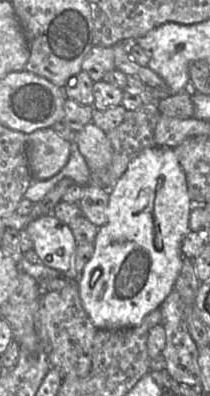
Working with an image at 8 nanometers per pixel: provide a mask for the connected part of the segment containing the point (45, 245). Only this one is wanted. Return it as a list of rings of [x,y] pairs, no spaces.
[[[46,214],[30,222],[25,230],[42,264],[63,275],[73,274],[73,258],[78,244],[69,225],[53,214]]]

